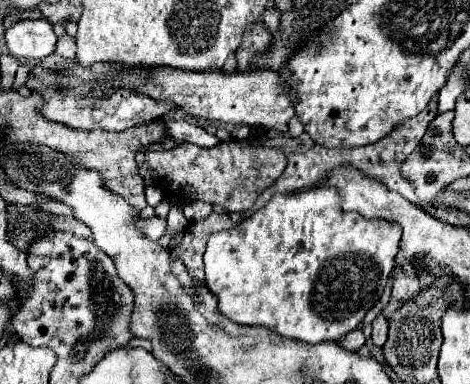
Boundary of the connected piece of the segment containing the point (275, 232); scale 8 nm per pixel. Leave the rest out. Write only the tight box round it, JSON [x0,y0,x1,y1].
[205,188,401,344]

